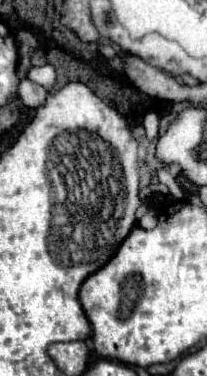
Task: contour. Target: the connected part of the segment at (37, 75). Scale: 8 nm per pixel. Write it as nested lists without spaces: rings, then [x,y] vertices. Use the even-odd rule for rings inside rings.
[[[50,65],[50,69],[41,69],[41,67],[31,67],[29,69],[29,79],[46,90],[54,87],[56,76],[55,68],[52,65]]]

